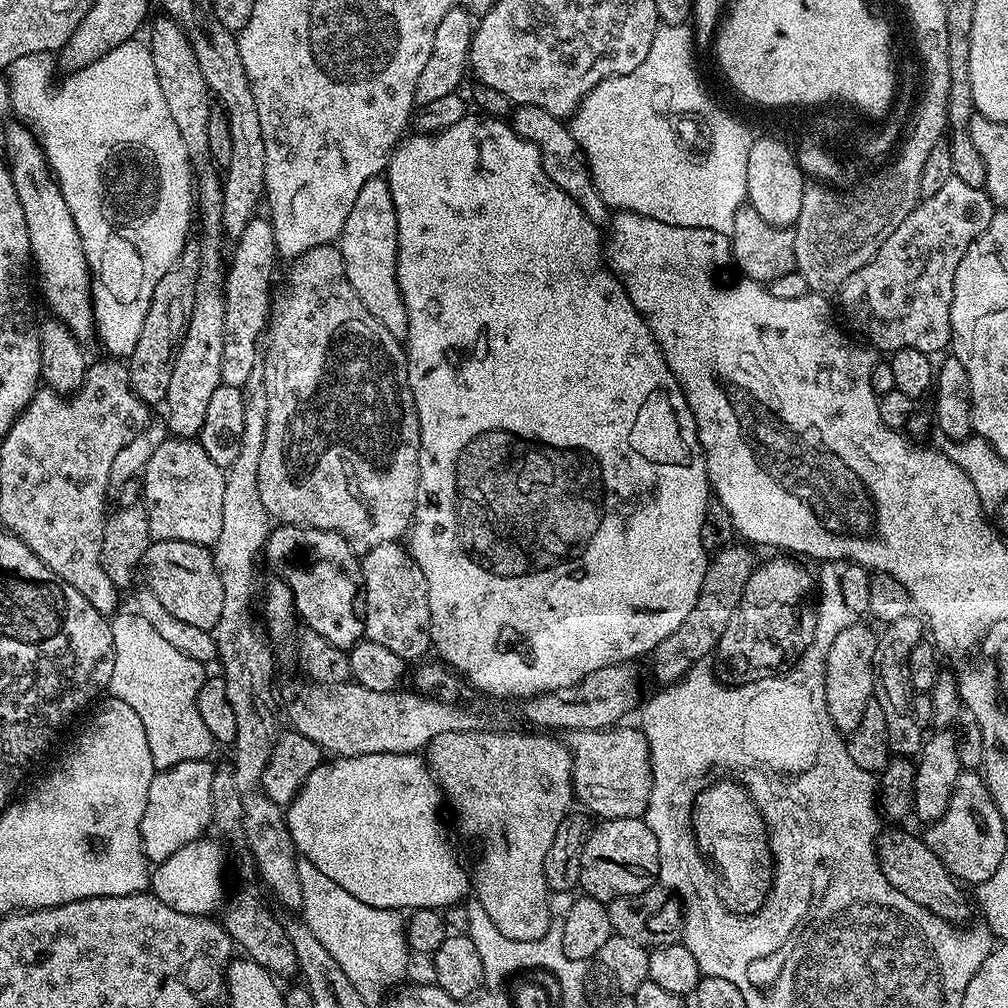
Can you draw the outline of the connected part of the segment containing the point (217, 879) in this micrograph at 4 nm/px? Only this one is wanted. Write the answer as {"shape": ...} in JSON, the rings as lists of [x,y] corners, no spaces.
{"shape":[[[201,838],[190,842],[186,846],[182,846],[182,850],[174,850],[174,854],[170,854],[170,858],[166,858],[160,864],[155,865],[154,871],[150,876],[150,891],[162,902],[166,902],[166,906],[170,906],[174,910],[178,910],[182,914],[194,914],[195,916],[211,917],[212,912],[221,907],[226,900],[226,891],[224,892],[224,858],[226,862],[226,852],[219,843],[208,840],[209,838]]]}

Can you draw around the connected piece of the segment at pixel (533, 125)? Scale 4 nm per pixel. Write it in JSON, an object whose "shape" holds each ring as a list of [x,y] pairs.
{"shape":[[[522,104],[515,111],[516,113],[510,116],[512,129],[538,150],[538,154],[542,158],[542,170],[546,170],[550,182],[554,182],[554,186],[566,190],[566,194],[570,194],[570,198],[574,198],[574,202],[578,202],[578,206],[582,206],[582,210],[588,215],[590,222],[594,222],[598,226],[607,225],[610,220],[610,209],[605,204],[602,194],[598,194],[598,186],[594,186],[592,169],[588,166],[588,159],[584,156],[584,151],[578,146],[578,142],[574,142],[571,127],[561,117],[550,114],[538,106]]]}

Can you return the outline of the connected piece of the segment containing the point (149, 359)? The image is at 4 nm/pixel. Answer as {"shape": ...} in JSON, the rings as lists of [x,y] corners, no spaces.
{"shape":[[[185,244],[180,257],[158,278],[154,295],[150,298],[150,310],[146,310],[146,322],[142,322],[142,334],[138,334],[138,346],[126,357],[128,381],[138,398],[149,406],[164,404],[166,390],[170,390],[170,374],[174,374],[176,351],[184,340],[184,331],[194,310],[194,290],[198,286],[200,245]]]}

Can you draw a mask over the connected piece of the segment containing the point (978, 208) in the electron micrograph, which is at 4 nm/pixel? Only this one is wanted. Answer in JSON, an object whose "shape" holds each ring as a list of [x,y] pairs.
{"shape":[[[945,179],[945,186],[936,194],[923,197],[906,218],[898,225],[898,230],[878,246],[874,258],[866,262],[838,289],[840,304],[848,315],[848,320],[865,336],[873,349],[881,348],[884,354],[891,354],[909,348],[922,350],[929,354],[943,353],[952,343],[952,323],[950,310],[954,298],[954,274],[958,270],[958,262],[962,262],[962,254],[970,250],[970,246],[985,232],[992,221],[994,205],[983,188],[968,186],[955,179]]]}

